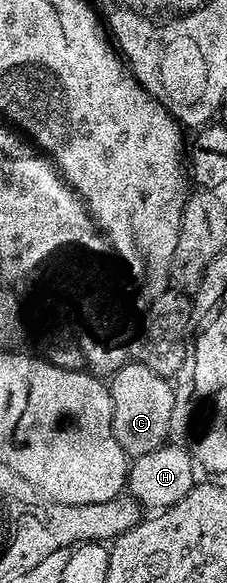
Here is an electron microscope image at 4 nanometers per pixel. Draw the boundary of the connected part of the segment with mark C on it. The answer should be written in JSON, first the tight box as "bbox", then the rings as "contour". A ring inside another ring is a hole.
{"bbox":[110,360,175,456],"contour":[[[130,360],[110,375],[111,423],[113,436],[117,436],[117,444],[128,456],[153,452],[153,448],[164,445],[168,441],[167,433],[173,430],[175,417],[175,387],[170,381],[157,372],[149,372],[145,364],[137,364]]]}

